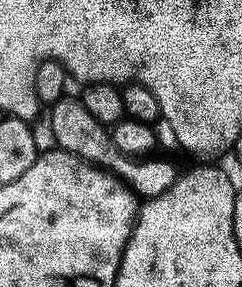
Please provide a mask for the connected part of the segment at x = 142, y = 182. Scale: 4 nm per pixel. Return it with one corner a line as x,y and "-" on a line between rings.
64,97
56,101
50,108
50,131
61,150
69,155
75,155
85,163
93,163
104,171
117,177
125,183
135,196
143,200
154,199
160,193
164,193
174,184
175,179
180,175
179,169
173,167
166,159
154,159
155,157
131,157
120,153
112,141
107,124
96,121
88,109
84,109
81,98

